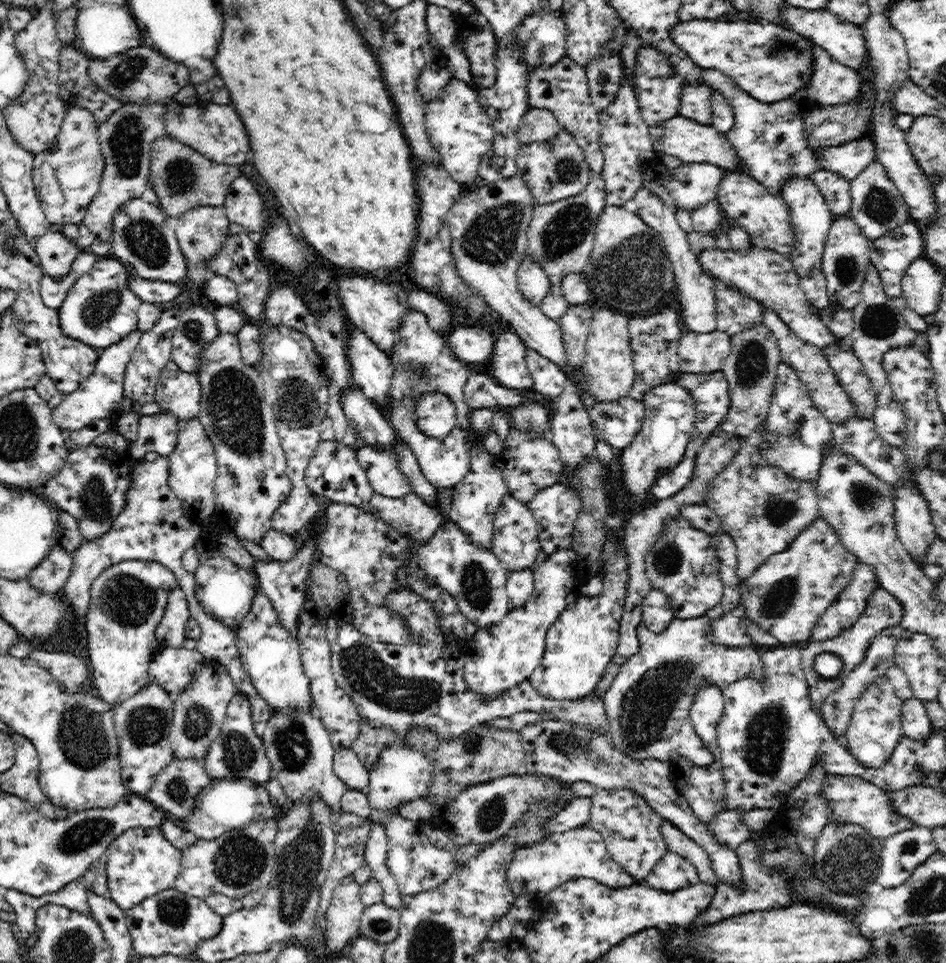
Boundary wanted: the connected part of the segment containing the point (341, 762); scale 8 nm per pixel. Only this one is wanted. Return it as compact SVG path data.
M338 748L332 758L334 773L348 789L364 790L368 784L368 769L352 748Z

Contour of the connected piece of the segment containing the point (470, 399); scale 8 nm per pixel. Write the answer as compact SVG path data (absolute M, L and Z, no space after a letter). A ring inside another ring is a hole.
M475 372L464 384L464 400L471 409L506 408L522 405L526 398L535 398L538 403L556 411L555 400L545 398L538 391L520 391L499 385L487 372Z

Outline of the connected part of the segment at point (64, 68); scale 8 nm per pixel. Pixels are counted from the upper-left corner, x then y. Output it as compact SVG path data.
M63 46L59 56L58 91L66 106L78 105L90 110L99 125L123 104L92 81L88 76L90 63L91 59L75 46Z

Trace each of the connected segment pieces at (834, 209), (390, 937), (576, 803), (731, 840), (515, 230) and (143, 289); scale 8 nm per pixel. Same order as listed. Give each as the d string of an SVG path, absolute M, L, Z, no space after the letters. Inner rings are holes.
M820 169L809 174L809 177L816 183L820 193L830 208L833 217L850 216L852 210L851 190L849 180L830 171Z
M377 903L365 906L360 920L359 934L380 944L390 944L399 933L400 912Z
M575 797L543 824L547 830L545 834L566 832L566 830L586 826L590 820L590 811L591 797Z
M726 809L716 814L706 826L716 837L716 841L733 851L750 839L751 830L742 821L743 812L738 809Z
M518 172L515 175L489 182L484 186L478 186L474 183L464 185L459 202L454 204L446 215L445 224L448 226L452 238L451 253L457 274L510 324L510 328L513 328L513 331L525 343L527 348L535 350L540 356L555 362L560 368L564 369L568 357L566 357L563 332L559 321L548 318L540 308L532 305L520 293L517 285L517 272L520 261L525 255L524 252L528 244L527 232L535 206L530 187L526 185L526 181L520 177Z
M132 276L127 284L128 288L138 295L142 302L156 304L156 302L170 302L184 291L181 283L155 281Z

